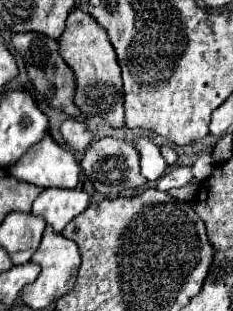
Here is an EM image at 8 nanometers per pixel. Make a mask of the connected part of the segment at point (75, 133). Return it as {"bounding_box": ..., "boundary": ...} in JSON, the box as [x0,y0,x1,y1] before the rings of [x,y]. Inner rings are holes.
{"bounding_box":[60,118,94,152],"boundary":[[[68,118],[60,126],[60,132],[64,136],[66,146],[72,148],[72,150],[78,150],[78,152],[84,152],[90,146],[92,138],[94,138],[84,122],[78,122],[78,120],[72,120],[72,118]]]}

